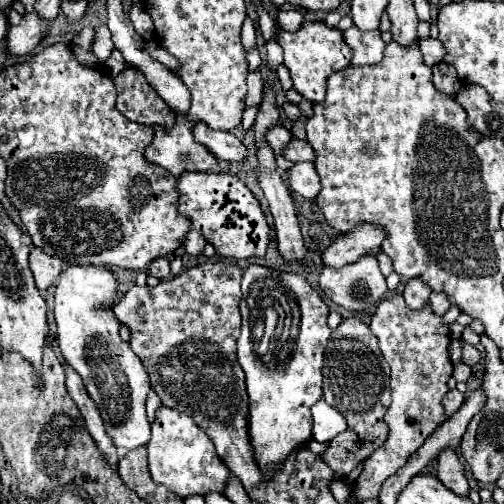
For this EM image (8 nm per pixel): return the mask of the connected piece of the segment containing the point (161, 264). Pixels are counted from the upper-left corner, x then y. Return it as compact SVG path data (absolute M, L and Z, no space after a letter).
M159 258L159 260L153 260L147 268L149 274L153 274L155 278L159 280L167 280L169 278L169 260L167 258Z

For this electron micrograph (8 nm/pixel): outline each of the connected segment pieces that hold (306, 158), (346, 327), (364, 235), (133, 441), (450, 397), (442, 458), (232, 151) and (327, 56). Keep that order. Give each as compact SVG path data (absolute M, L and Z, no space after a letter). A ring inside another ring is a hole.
M293 138L291 144L287 146L287 160L291 162L313 162L315 160L315 150L307 140L297 140Z
M357 316L345 318L331 332L323 364L323 398L329 406L341 412L349 424L349 428L339 434L331 442L331 448L323 454L323 460L327 460L333 472L343 476L349 474L361 460L367 460L375 450L379 450L389 436L389 428L383 420L391 404L387 360L377 346L377 336ZM343 448L349 450L343 452Z
M359 224L355 230L339 234L331 246L321 254L323 262L333 268L341 268L345 264L355 262L359 256L367 252L375 252L381 248L387 232L375 224Z
M91 264L69 266L61 272L55 288L55 322L63 358L83 378L87 392L103 412L117 448L133 450L145 446L151 436L145 414L145 398L151 386L143 362L131 350L129 342L123 342L119 336L119 320L113 314L113 306L119 302L119 280L113 270Z
M449 390L447 394L445 394L445 398L443 398L443 410L445 410L445 416L449 418L451 414L455 414L459 408L461 408L461 404L463 404L463 400L465 400L465 396L463 394L459 394L457 390Z
M445 448L437 458L437 478L455 494L469 494L465 468L453 448Z
M205 124L195 126L195 140L203 142L203 146L211 148L211 152L215 152L217 158L227 160L227 162L243 164L249 154L247 146L237 136L233 136L231 132L209 130Z
M303 22L303 26L297 32L279 32L277 40L283 46L285 66L291 72L295 90L313 104L323 102L329 74L349 66L353 58L353 50L343 40L343 34L337 28L329 28L323 22Z

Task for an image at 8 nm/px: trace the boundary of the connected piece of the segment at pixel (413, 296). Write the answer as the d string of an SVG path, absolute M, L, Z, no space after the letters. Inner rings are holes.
M419 278L407 280L405 290L403 290L403 298L405 298L407 306L411 306L411 308L421 308L429 300L429 294L431 294L431 288L427 288L427 284Z

